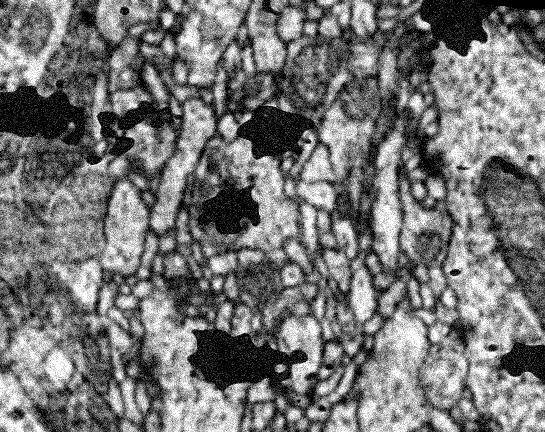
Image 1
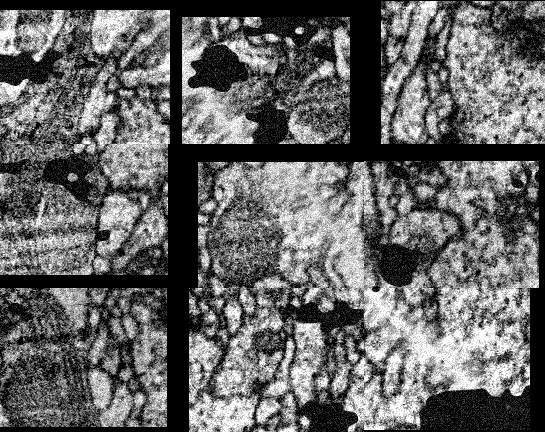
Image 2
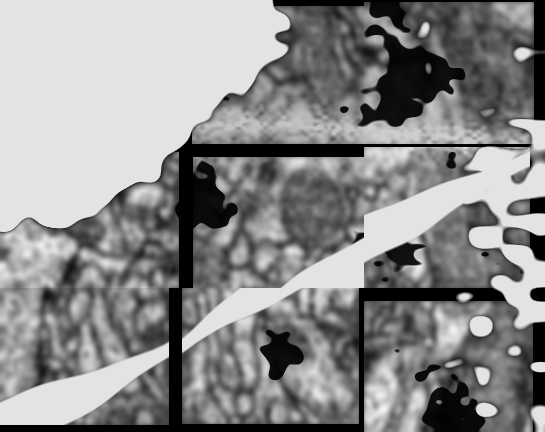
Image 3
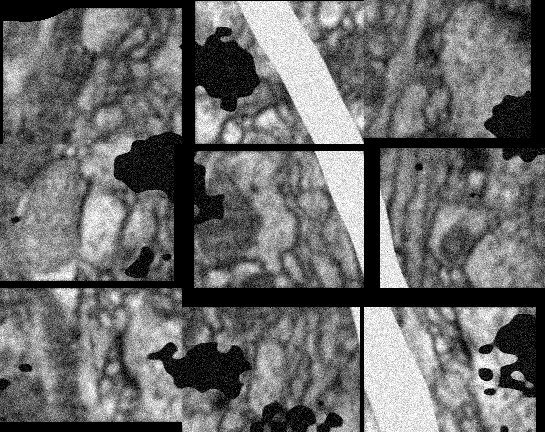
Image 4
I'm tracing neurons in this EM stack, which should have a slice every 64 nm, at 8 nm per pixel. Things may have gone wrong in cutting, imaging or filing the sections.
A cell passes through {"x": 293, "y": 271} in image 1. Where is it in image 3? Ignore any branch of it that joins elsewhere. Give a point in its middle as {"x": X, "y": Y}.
{"x": 264, "y": 257}

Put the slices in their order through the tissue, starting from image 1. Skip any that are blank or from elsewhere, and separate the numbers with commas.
1, 4, 2, 3

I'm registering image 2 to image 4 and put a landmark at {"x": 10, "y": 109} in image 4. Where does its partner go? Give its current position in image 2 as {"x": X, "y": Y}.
{"x": 23, "y": 112}

